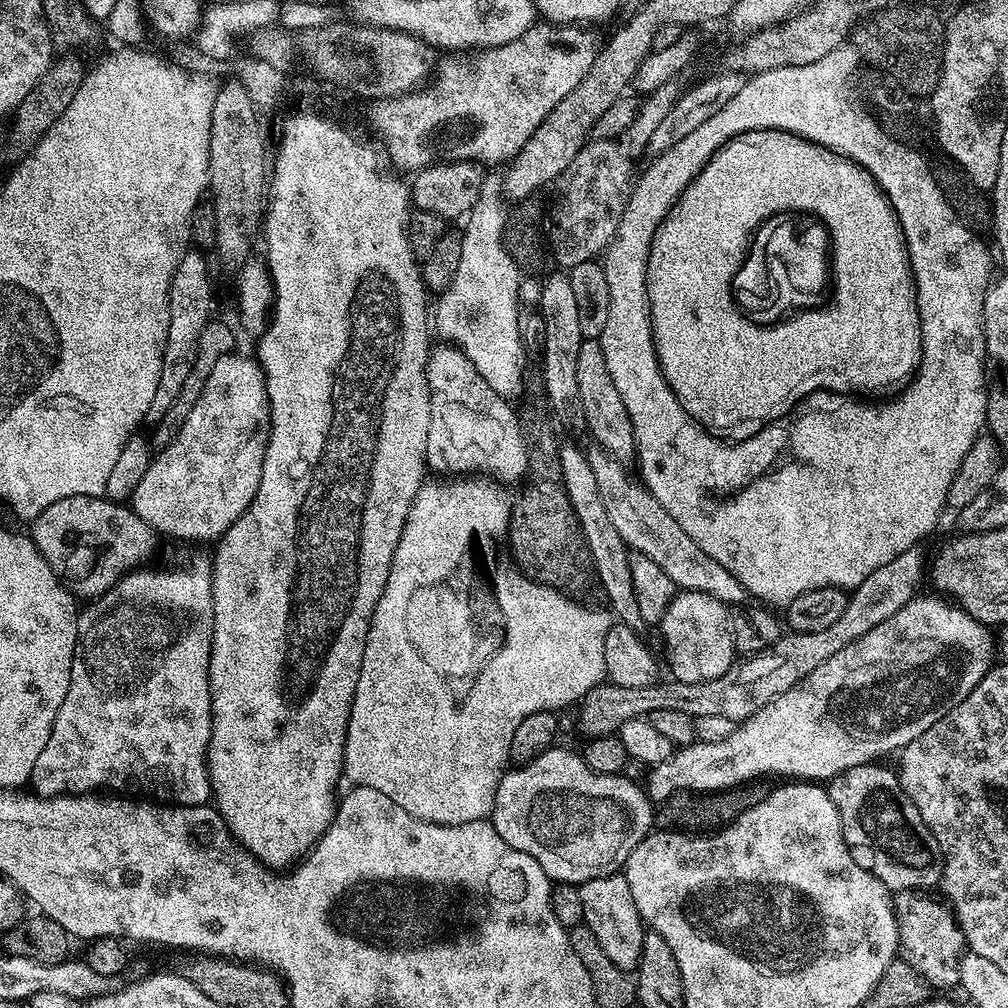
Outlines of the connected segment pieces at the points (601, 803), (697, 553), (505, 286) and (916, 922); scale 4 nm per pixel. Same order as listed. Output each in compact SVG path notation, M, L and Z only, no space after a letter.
M553 746L529 764L509 767L501 775L492 802L490 823L502 842L514 850L522 850L522 854L530 854L549 880L579 886L594 878L615 876L623 869L630 858L630 850L653 831L654 808L639 783L621 774L598 774L586 766L581 755L576 753L575 756L568 748Z
M589 448L586 455L590 470L594 470L594 479L598 482L598 494L602 494L602 502L606 505L606 515L629 550L651 558L670 577L670 582L676 584L677 589L710 594L710 598L726 606L740 606L747 601L744 599L749 599L750 593L740 580L730 574L726 566L714 562L706 550L697 546L694 538L690 538L690 534L686 534L686 530L682 530L682 526L678 526L678 522L666 514L662 502L658 502L658 498L654 498L654 494L650 494L639 479L632 478L621 461L608 456L601 448Z
M485 175L477 201L463 221L458 274L454 274L454 282L439 293L440 301L434 304L434 332L444 339L441 341L445 345L456 348L470 360L494 394L512 402L515 396L517 399L524 394L526 349L518 326L522 269L504 248L504 226L510 215L504 203L503 179L499 175Z
M924 890L898 892L893 895L892 905L898 924L900 939L899 959L906 963L928 984L929 989L956 988L960 983L960 957L966 951L964 935L951 904L939 895Z

